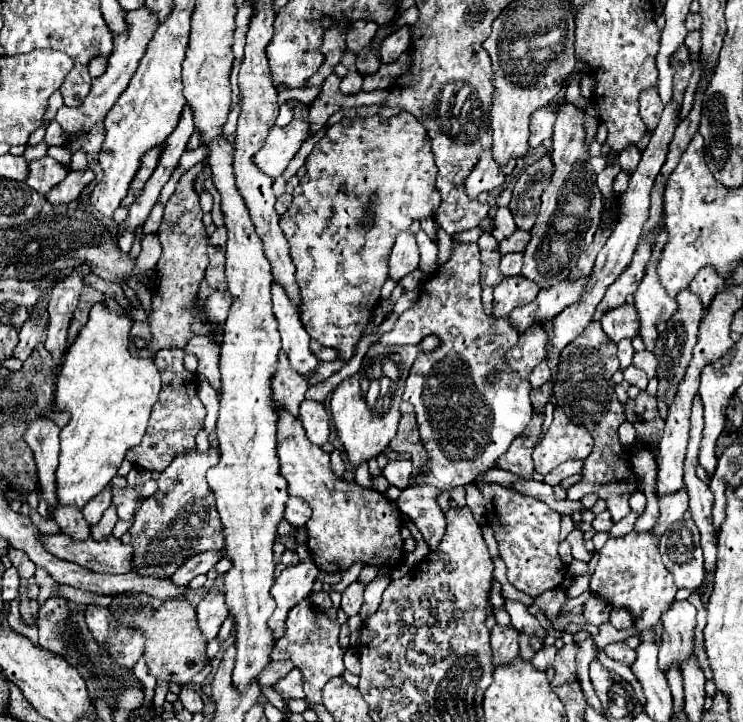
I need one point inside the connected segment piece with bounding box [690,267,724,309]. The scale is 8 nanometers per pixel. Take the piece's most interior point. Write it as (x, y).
(706, 285)

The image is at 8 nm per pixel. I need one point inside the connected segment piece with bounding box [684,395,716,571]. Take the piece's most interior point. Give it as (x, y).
(701, 499)

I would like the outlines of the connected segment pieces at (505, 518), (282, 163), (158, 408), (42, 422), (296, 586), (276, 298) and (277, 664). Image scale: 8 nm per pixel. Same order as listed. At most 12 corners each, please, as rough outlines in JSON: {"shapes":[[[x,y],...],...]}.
{"shapes":[[[476,487],[508,567],[536,597],[560,587],[560,513],[514,487]],[[306,121],[274,125],[254,159],[276,179],[308,139]],[[184,349],[154,363],[162,391],[140,445],[126,459],[164,471],[196,447],[206,409]],[[34,419],[24,441],[34,451],[46,503],[56,503],[60,427]],[[308,557],[274,581],[268,625],[276,639],[288,611],[310,595],[318,569]],[[272,285],[274,315],[290,365],[310,379],[320,359],[284,289]],[[290,660],[272,661],[260,673],[260,687],[274,687],[294,669]]]}

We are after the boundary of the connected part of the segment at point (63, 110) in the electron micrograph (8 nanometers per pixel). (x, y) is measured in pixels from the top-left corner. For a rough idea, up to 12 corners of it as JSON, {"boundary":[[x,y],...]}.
{"boundary":[[144,7],[126,13],[130,31],[114,37],[104,75],[80,107],[56,121],[70,153],[104,145],[104,115],[134,75],[158,29]]}

